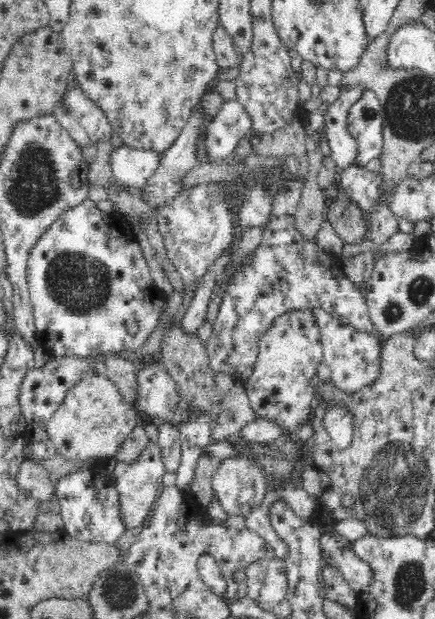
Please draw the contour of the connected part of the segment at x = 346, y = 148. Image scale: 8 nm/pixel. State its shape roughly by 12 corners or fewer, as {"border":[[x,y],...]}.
{"border":[[362,85],[345,88],[325,113],[325,135],[339,169],[355,163],[357,143],[345,116]]}

